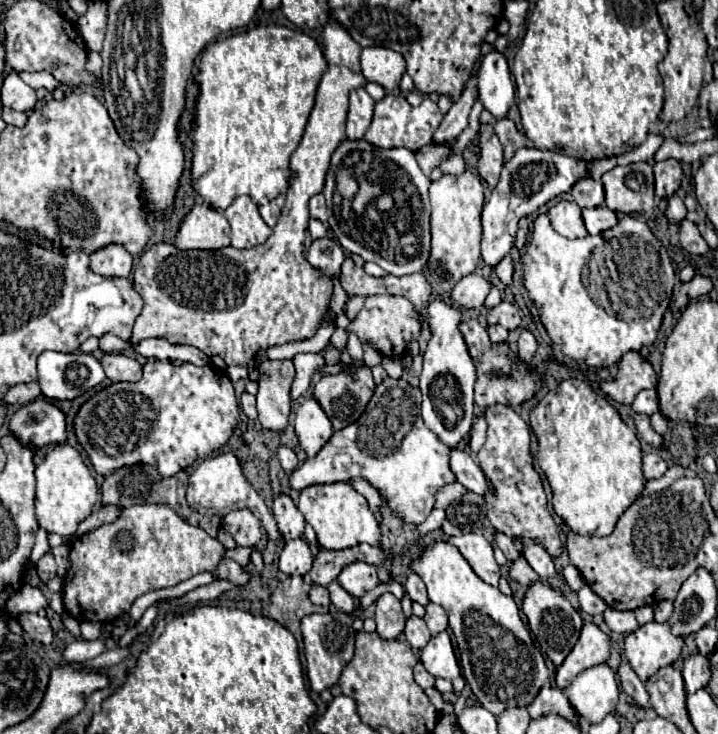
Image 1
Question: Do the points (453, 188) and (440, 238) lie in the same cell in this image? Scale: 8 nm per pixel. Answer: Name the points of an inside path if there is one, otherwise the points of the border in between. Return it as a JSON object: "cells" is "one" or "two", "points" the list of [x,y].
{"cells":"one","points":[[439,213]]}

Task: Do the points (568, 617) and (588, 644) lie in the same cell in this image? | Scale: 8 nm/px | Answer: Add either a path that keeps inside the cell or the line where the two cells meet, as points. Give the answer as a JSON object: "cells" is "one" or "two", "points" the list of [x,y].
{"cells":"two","points":[[558,668],[563,664],[563,661],[565,661],[567,655],[571,653],[573,647],[575,647],[575,645],[577,644],[584,622]]}

